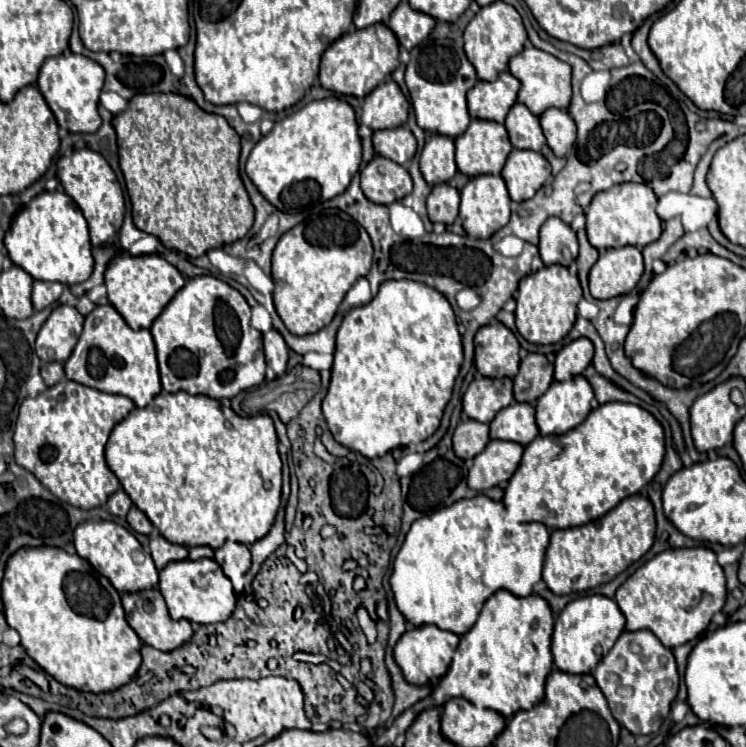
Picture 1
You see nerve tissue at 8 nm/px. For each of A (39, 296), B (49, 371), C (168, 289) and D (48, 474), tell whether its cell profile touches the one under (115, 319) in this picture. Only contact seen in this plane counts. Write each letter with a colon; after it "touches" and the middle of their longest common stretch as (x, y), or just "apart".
A: apart
B: touches (64, 371)
C: touches (124, 318)
D: touches (102, 391)

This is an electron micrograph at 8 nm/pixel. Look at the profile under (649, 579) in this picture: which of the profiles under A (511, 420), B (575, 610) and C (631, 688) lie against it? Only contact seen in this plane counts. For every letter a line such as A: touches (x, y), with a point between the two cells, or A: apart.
A: apart
B: touches (621, 612)
C: touches (654, 635)

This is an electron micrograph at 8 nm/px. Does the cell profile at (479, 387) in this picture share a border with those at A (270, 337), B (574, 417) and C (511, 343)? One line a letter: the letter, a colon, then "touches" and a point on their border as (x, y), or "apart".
A: apart
B: apart
C: touches (494, 377)

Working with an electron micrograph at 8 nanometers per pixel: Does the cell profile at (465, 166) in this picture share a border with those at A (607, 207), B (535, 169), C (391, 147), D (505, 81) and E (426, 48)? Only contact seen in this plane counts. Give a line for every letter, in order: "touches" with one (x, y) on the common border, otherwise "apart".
A: apart
B: touches (505, 161)
C: apart
D: touches (487, 119)
E: touches (465, 131)

